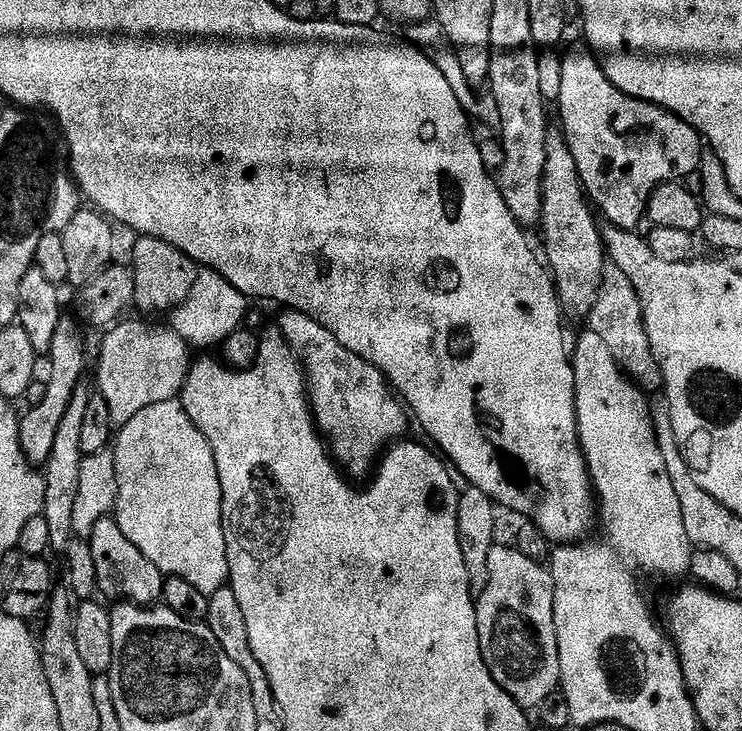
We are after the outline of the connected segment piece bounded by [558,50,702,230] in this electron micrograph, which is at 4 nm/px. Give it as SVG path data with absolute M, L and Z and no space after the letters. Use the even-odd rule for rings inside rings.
M591 51L572 52L562 59L562 94L558 101L562 135L568 141L578 162L580 177L588 199L609 219L616 228L639 229L648 210L648 199L659 184L683 181L700 167L702 137L682 118L668 112L656 104L628 96L610 82L604 68Z

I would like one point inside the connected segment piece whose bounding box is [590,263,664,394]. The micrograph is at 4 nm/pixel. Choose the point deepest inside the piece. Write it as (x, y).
(619, 319)

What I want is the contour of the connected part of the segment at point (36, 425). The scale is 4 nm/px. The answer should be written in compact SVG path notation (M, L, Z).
M61 315L58 330L54 330L54 342L50 342L50 350L46 353L48 360L48 376L46 375L46 398L35 406L29 407L28 413L19 417L20 448L26 458L34 466L47 464L50 450L54 450L54 437L58 435L58 425L66 415L66 406L70 406L70 398L74 398L76 389L81 387L80 375L88 364L88 356L84 353L84 332L81 321L75 315Z

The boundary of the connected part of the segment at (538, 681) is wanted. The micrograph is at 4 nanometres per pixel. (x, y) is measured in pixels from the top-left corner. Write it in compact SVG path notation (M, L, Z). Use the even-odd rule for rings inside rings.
M503 542L493 544L490 550L490 558L488 559L488 581L486 582L486 590L482 590L478 594L476 601L476 617L478 618L478 638L482 646L482 654L486 666L490 670L490 674L498 682L498 686L502 686L502 690L509 692L515 700L520 703L521 708L525 710L539 709L540 705L545 702L548 695L560 688L560 663L558 662L558 634L554 626L554 582L552 581L552 573L539 560L531 560L526 558L526 554L522 554L515 546L508 548Z

